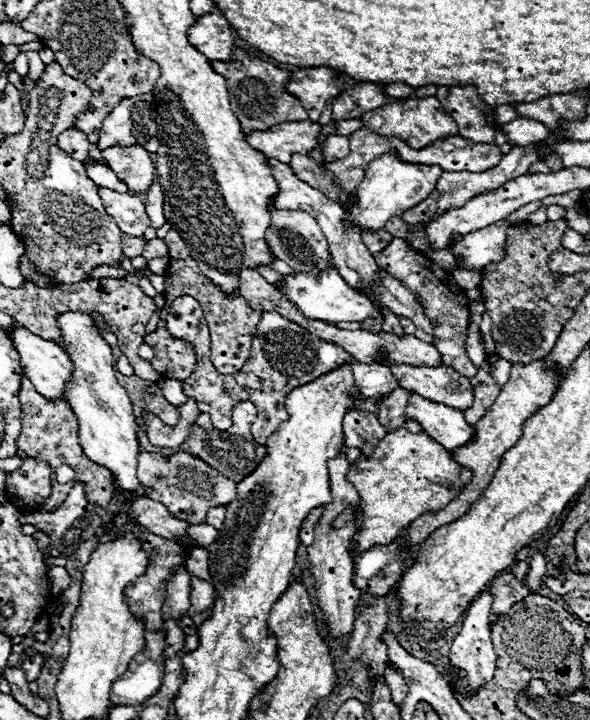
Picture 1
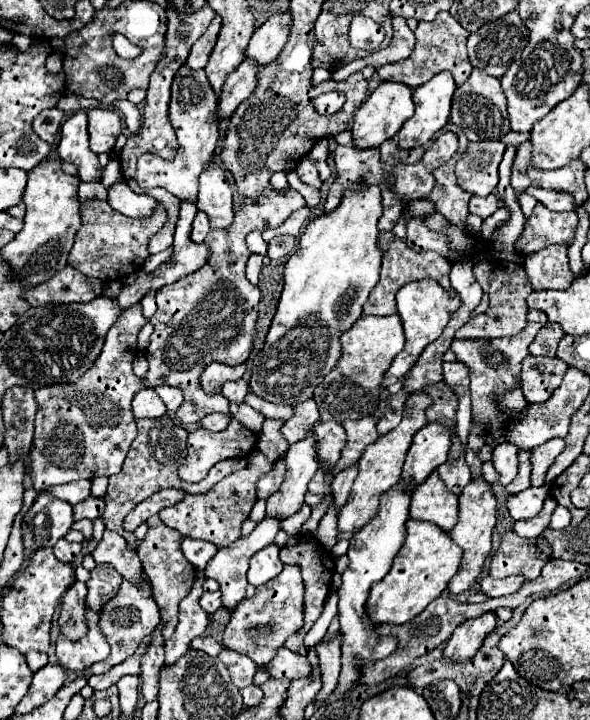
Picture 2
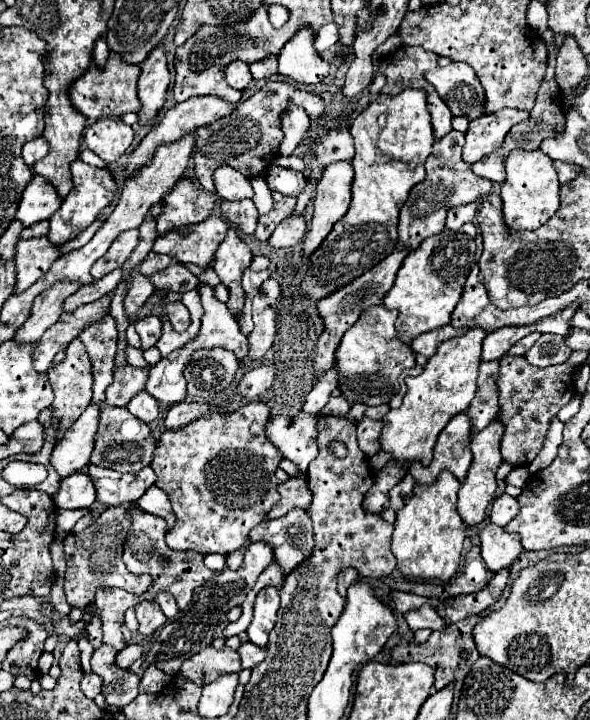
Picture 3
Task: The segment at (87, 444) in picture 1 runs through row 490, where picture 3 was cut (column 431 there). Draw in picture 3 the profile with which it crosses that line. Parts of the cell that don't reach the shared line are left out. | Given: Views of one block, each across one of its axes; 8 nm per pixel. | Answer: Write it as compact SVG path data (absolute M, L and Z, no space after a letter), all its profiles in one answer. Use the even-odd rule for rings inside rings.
M402 90L394 96L378 96L360 112L350 134L354 138L356 156L352 160L352 202L344 220L328 234L324 244L310 256L308 272L302 290L310 300L322 300L336 288L346 286L374 264L382 262L396 248L398 210L408 198L408 192L424 180L424 162L434 144L432 124L426 108L424 90Z

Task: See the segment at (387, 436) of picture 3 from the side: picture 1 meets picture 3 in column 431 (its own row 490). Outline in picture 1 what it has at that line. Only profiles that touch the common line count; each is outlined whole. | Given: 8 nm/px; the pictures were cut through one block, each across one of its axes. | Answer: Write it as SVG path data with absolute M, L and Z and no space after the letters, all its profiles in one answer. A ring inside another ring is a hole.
M400 426L376 444L370 460L360 456L358 464L352 464L348 480L358 490L360 508L364 510L364 528L354 536L350 550L354 550L354 542L358 540L358 552L364 552L376 544L390 544L418 516L444 508L472 480L472 470L460 466L426 432L414 434Z

